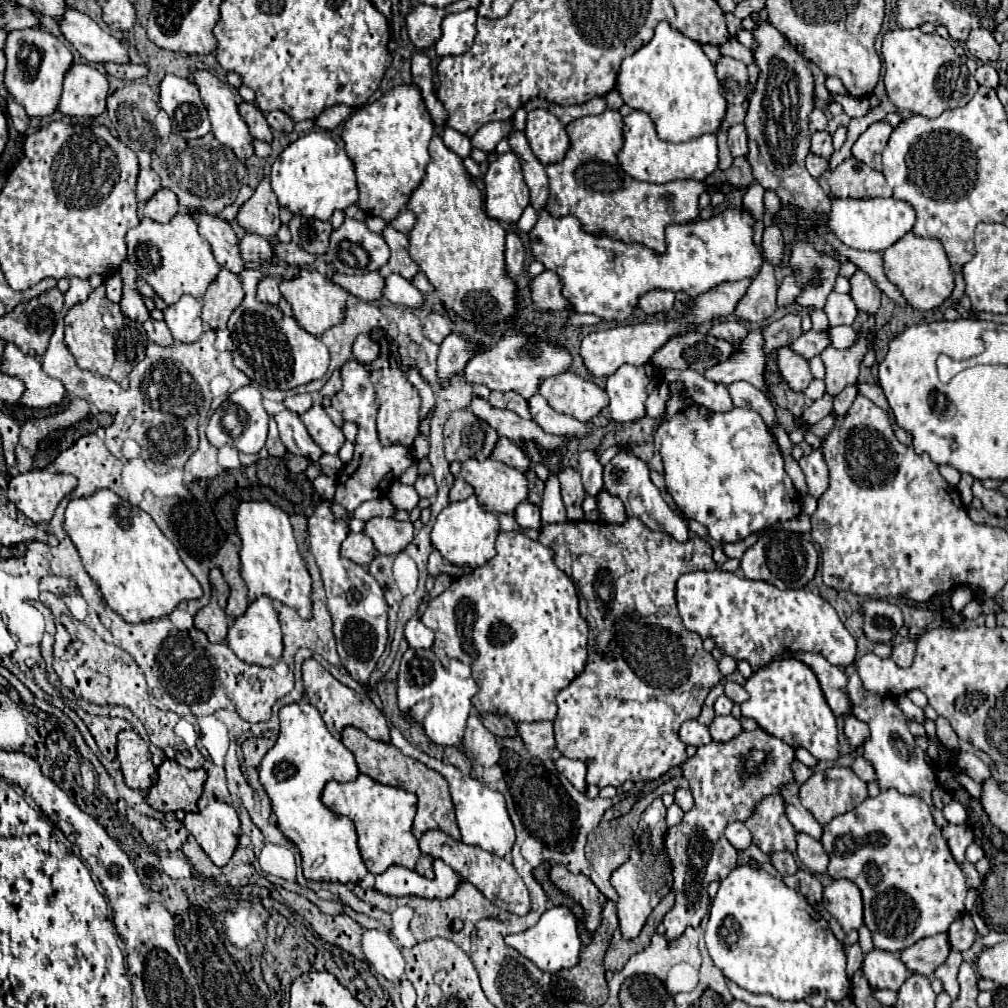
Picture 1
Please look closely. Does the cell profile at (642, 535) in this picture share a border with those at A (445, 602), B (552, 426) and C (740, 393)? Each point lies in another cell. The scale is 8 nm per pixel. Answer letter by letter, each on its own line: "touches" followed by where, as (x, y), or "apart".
A: touches (577, 675)
B: apart
C: apart

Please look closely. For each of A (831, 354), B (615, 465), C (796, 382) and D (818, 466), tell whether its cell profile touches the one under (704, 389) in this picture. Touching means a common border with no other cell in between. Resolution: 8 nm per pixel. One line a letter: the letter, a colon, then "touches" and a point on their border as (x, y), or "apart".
A: apart
B: apart
C: apart
D: apart

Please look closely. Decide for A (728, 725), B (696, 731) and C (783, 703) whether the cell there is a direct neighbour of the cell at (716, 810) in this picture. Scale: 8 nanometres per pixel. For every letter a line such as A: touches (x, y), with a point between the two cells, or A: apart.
A: touches (728, 740)
B: touches (705, 744)
C: touches (776, 737)

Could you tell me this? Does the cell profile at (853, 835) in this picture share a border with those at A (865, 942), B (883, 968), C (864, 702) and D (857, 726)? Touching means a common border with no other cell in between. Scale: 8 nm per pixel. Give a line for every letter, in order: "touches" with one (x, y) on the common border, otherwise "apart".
A: touches (871, 934)
B: touches (886, 950)
C: touches (921, 800)
D: apart

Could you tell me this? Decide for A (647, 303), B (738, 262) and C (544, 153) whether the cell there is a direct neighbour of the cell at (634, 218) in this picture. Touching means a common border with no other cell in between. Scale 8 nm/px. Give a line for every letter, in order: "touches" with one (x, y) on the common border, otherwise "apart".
A: apart
B: touches (619, 239)
C: touches (567, 149)

